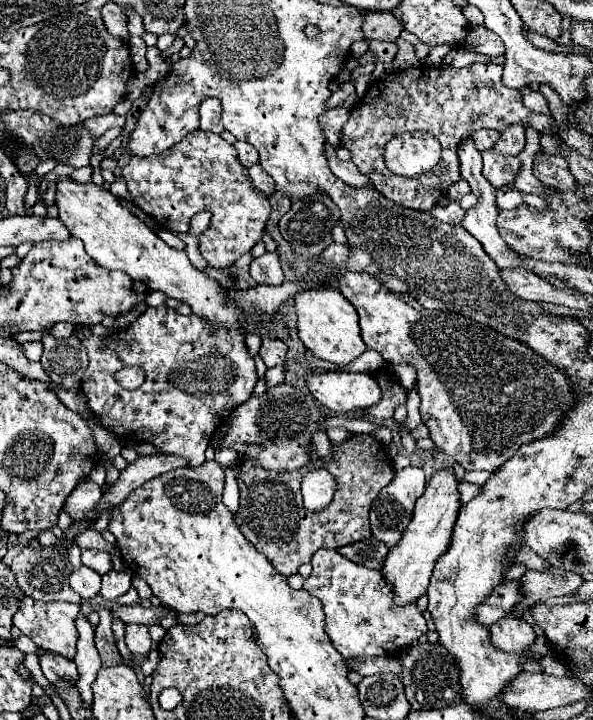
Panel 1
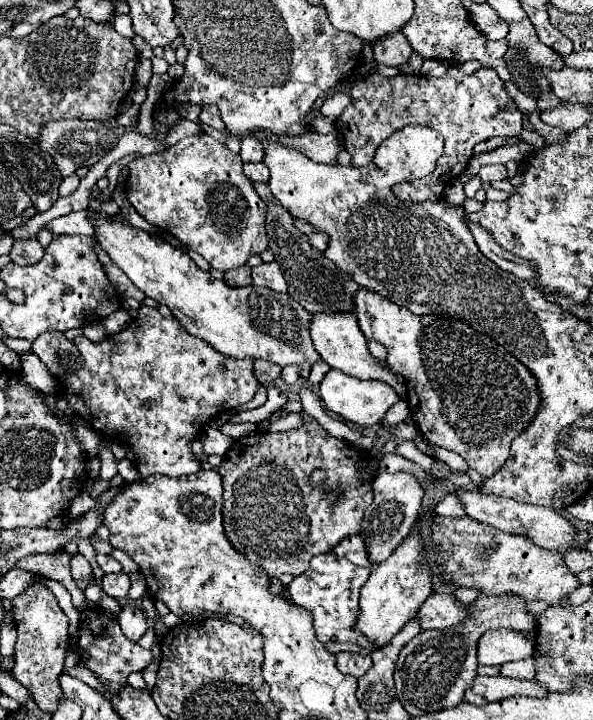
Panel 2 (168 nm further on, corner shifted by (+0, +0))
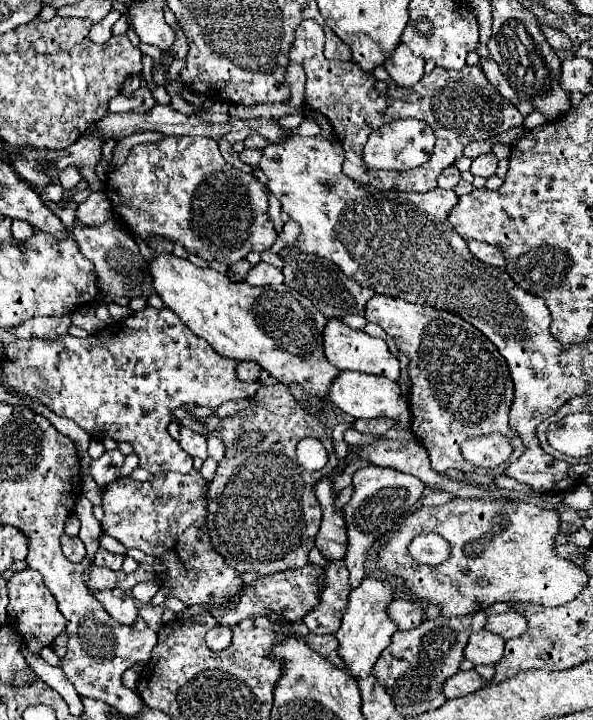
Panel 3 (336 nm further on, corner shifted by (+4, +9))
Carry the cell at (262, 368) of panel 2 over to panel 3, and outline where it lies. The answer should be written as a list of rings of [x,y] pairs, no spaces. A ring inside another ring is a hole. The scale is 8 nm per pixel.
[[[238,362],[238,366],[236,366],[236,378],[242,382],[258,380],[258,372],[260,372],[260,366],[252,364],[252,362]]]

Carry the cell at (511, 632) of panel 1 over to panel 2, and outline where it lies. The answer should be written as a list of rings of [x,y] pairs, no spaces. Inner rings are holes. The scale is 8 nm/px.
[[[512,629],[486,631],[478,641],[480,665],[504,665],[534,655],[534,639]]]

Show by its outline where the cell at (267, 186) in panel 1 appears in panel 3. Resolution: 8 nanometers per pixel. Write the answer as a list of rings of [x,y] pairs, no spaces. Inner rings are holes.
[[[244,148],[238,156],[240,156],[240,160],[242,160],[244,164],[248,164],[248,166],[258,166],[258,162],[260,162],[260,158],[262,158],[262,150],[258,150],[258,148]]]

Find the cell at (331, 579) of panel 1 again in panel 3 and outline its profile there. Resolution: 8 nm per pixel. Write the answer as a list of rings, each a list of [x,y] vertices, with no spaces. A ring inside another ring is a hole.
[[[344,560],[330,562],[320,582],[324,584],[324,588],[320,590],[320,604],[304,618],[304,624],[314,634],[334,634],[340,626],[340,618],[350,592],[348,570],[344,566]]]

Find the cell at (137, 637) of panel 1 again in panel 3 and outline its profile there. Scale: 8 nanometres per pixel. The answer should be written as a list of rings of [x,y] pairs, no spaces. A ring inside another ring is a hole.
[[[104,590],[104,592],[98,592],[96,600],[120,624],[128,624],[130,626],[136,620],[136,616],[138,616],[138,608],[136,608],[134,596],[124,592],[124,590]]]

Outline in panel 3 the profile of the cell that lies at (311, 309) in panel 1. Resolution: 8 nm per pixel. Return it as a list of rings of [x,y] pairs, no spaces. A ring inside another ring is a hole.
[[[332,318],[328,320],[324,328],[324,354],[332,366],[338,370],[354,370],[354,372],[366,372],[366,374],[378,374],[386,376],[390,380],[398,380],[398,358],[388,350],[386,342],[382,338],[372,338],[360,330],[352,330],[340,320]]]

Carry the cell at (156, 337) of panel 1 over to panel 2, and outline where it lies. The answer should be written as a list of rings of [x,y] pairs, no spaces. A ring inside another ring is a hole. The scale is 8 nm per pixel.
[[[142,305],[142,307],[138,309],[136,319],[130,321],[130,325],[128,325],[124,331],[120,331],[120,333],[116,333],[116,335],[108,335],[108,337],[106,337],[104,341],[100,341],[100,343],[94,343],[94,341],[86,339],[86,337],[76,337],[74,343],[76,343],[78,351],[80,351],[82,357],[84,357],[84,367],[78,369],[76,373],[72,373],[70,377],[66,377],[66,379],[62,381],[62,387],[60,387],[60,389],[62,389],[62,397],[68,401],[68,407],[74,409],[74,413],[82,415],[104,439],[116,439],[116,441],[120,439],[120,441],[124,441],[126,445],[130,445],[132,451],[134,451],[134,455],[136,455],[136,467],[138,467],[138,471],[140,471],[142,477],[148,477],[148,475],[154,475],[154,473],[162,473],[162,475],[168,475],[168,477],[182,477],[182,475],[198,473],[202,467],[200,467],[200,461],[198,461],[198,457],[194,455],[190,443],[192,443],[196,437],[200,437],[200,433],[204,433],[202,427],[204,427],[212,417],[216,417],[216,415],[218,415],[220,411],[224,411],[224,409],[234,409],[234,407],[238,407],[238,405],[248,403],[248,401],[254,397],[256,387],[258,387],[258,381],[256,381],[256,377],[254,377],[254,373],[252,373],[252,363],[254,363],[252,359],[232,359],[232,357],[224,357],[222,353],[218,353],[216,349],[212,349],[212,345],[208,345],[206,341],[200,341],[198,337],[186,333],[186,329],[180,325],[180,321],[176,321],[176,317],[162,317],[156,307],[148,307],[148,305]]]

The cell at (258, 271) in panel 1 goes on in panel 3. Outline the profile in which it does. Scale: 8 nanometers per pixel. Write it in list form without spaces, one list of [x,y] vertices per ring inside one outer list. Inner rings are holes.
[[[258,262],[246,276],[246,282],[250,286],[268,286],[268,284],[280,284],[284,280],[282,272],[266,262]]]

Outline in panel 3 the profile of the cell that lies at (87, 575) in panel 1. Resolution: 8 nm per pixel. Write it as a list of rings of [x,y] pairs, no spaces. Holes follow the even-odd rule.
[[[62,534],[60,546],[62,546],[62,554],[64,554],[70,562],[84,562],[84,558],[86,558],[86,548],[84,548],[84,542],[82,542],[78,536]]]

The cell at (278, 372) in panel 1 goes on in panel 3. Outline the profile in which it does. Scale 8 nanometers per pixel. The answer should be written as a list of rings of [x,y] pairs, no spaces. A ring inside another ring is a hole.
[[[214,436],[208,438],[208,456],[212,460],[216,460],[216,462],[222,460],[222,456],[224,456],[224,444],[222,444],[222,440],[216,440]]]

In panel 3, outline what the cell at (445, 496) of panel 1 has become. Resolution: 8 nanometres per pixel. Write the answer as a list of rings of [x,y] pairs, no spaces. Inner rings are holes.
[[[364,578],[362,584],[348,596],[348,604],[342,614],[342,624],[336,632],[336,638],[338,638],[338,656],[344,660],[348,674],[356,680],[366,678],[372,672],[380,652],[388,646],[388,640],[396,632],[388,616],[384,616],[384,604],[390,602],[392,602],[392,586],[382,584],[380,580],[374,578]]]

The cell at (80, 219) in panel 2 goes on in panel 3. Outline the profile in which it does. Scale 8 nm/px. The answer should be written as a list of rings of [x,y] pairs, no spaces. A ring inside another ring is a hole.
[[[92,192],[88,200],[78,206],[76,218],[84,226],[102,226],[106,220],[112,218],[112,204],[108,204],[104,192]]]

